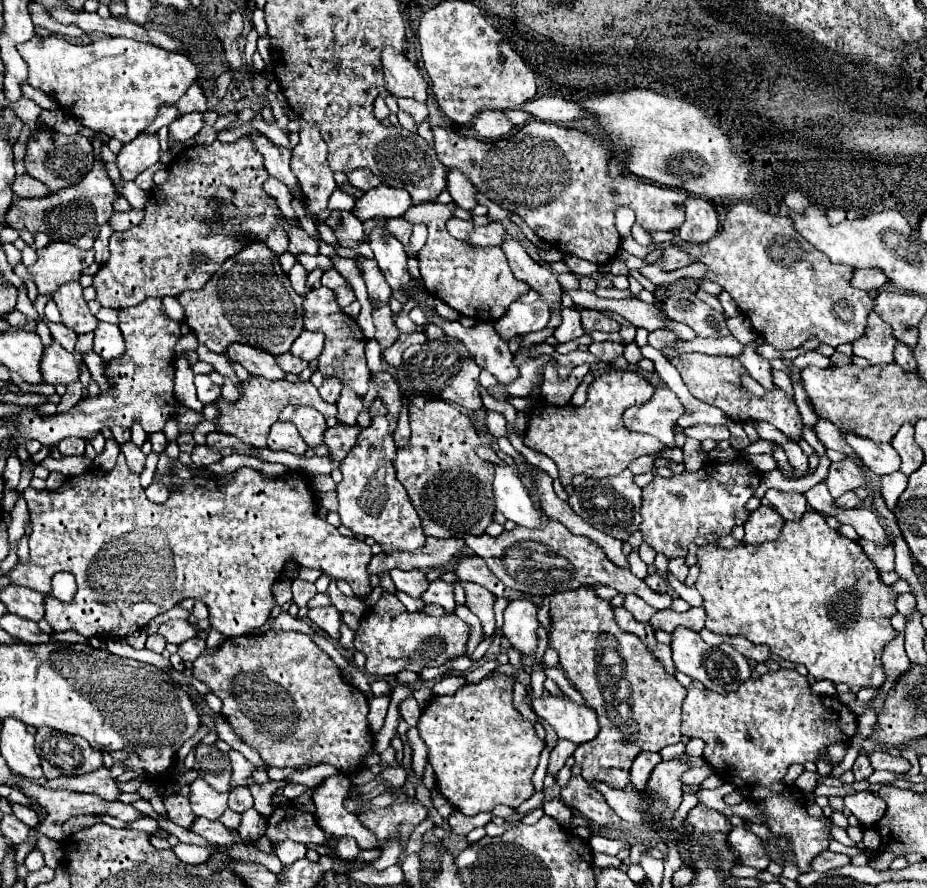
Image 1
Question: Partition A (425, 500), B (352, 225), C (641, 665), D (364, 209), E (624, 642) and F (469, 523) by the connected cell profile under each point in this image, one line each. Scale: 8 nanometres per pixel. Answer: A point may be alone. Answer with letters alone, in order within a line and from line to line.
A F
B
C E
D

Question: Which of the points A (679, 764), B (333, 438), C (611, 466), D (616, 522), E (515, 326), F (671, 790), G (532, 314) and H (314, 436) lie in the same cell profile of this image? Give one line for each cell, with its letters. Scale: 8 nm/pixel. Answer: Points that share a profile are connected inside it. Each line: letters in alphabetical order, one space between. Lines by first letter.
A F
B
C
D
E G
H

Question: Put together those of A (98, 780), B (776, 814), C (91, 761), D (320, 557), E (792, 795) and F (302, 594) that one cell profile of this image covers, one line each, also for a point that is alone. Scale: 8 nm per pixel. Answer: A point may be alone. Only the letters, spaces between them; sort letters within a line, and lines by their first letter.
A
B E
C
D
F

